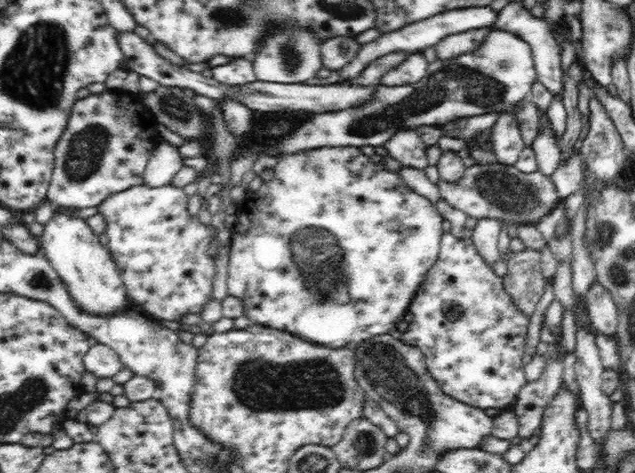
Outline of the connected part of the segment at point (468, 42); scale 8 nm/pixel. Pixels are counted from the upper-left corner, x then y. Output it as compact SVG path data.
M484 27L446 36L444 40L440 40L436 44L438 59L450 61L460 56L468 55L469 52L474 52L476 48L480 48L480 44L484 42L489 33L489 28Z

